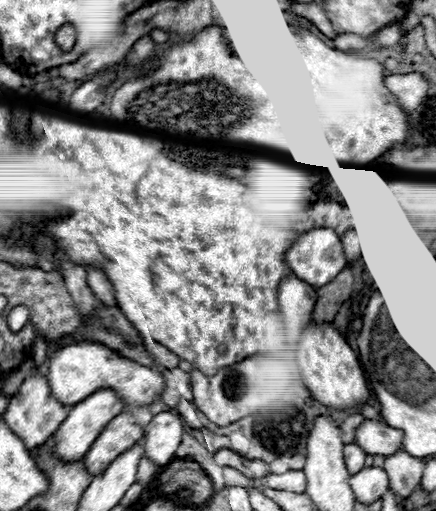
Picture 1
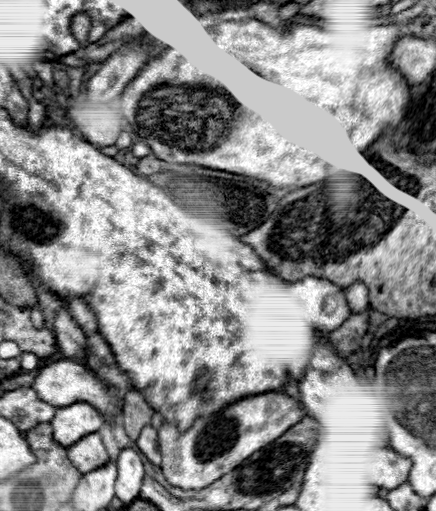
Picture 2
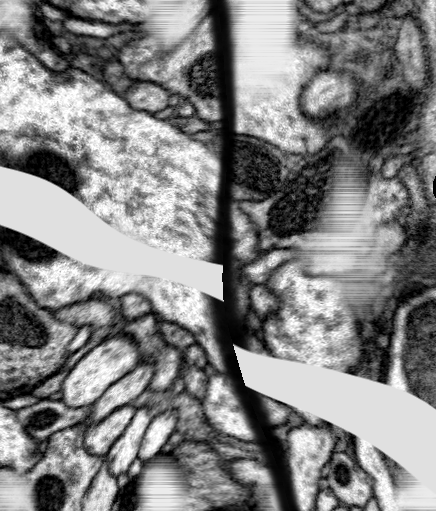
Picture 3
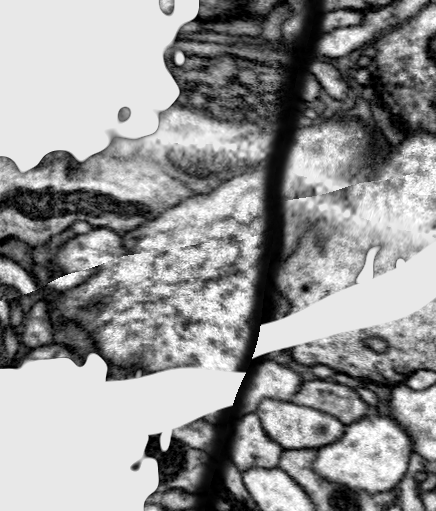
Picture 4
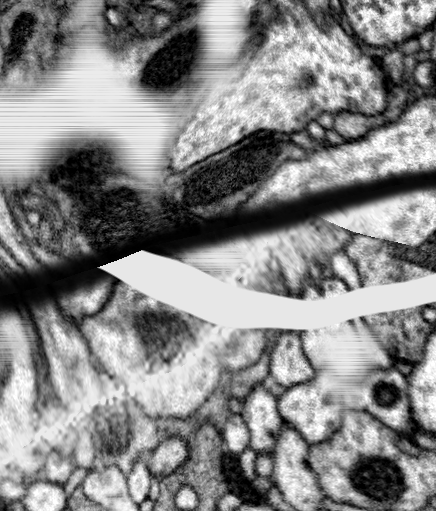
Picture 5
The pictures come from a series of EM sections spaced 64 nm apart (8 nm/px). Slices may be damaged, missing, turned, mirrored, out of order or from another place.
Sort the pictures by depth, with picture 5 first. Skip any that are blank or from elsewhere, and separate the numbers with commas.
5, 3, 2, 1, 4

